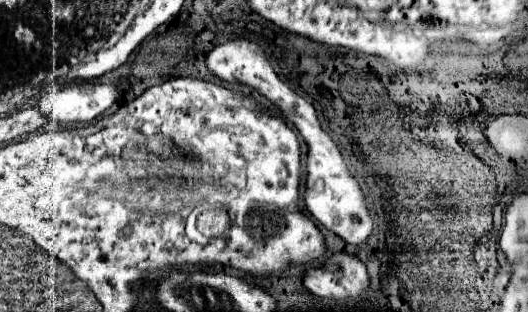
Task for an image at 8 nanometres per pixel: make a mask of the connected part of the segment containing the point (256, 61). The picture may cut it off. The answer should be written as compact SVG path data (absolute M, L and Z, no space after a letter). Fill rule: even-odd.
M233 39L217 45L211 53L205 57L207 69L211 75L225 83L241 83L253 87L259 95L269 99L277 109L281 109L283 117L295 125L295 129L303 135L307 143L307 183L305 183L305 207L307 211L329 231L339 235L351 245L361 245L367 241L367 237L373 231L373 219L369 217L365 209L365 201L361 195L361 189L355 181L355 177L349 173L341 151L337 143L321 129L317 121L317 113L311 103L307 103L303 97L299 97L295 91L291 91L273 71L269 61L265 59L265 53L259 45L247 41L247 39Z

